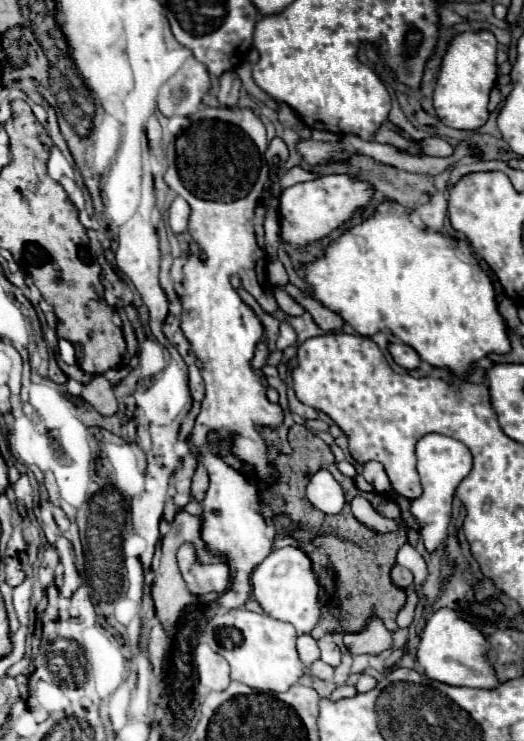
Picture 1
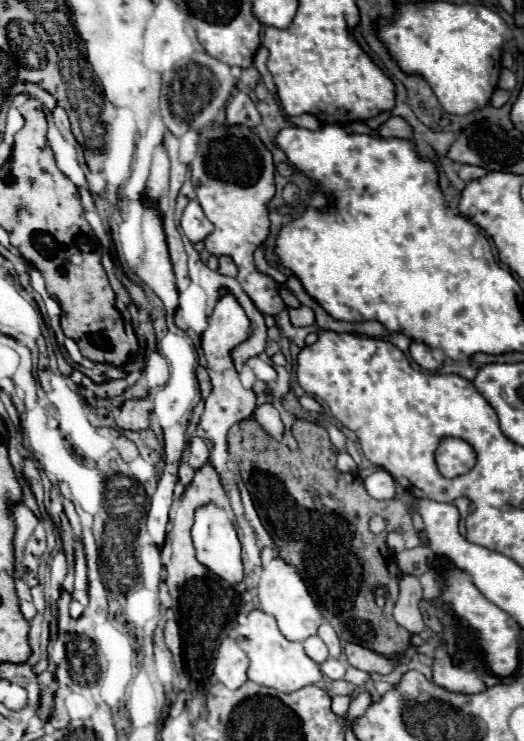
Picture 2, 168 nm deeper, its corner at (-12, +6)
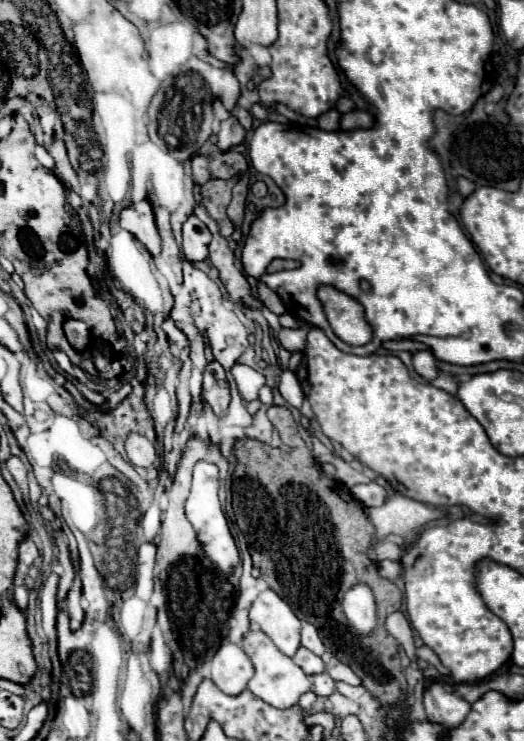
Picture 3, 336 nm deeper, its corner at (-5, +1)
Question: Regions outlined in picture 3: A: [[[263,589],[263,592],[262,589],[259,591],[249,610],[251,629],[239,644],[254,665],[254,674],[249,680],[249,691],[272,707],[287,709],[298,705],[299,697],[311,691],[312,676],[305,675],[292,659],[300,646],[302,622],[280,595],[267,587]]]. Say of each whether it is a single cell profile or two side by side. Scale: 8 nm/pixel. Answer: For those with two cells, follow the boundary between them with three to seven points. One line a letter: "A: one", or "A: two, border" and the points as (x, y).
A: two, border (251, 629), (260, 629), (284, 654), (291, 657)

